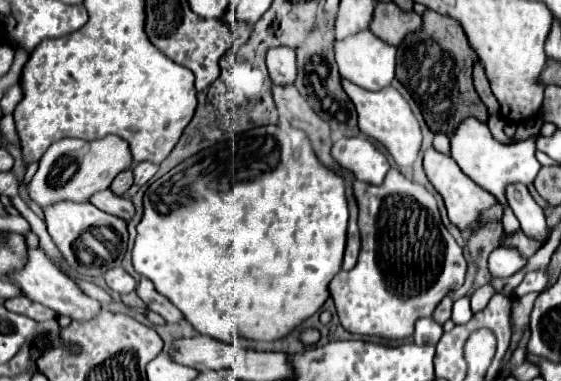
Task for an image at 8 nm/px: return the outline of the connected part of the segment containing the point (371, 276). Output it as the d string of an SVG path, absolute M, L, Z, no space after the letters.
M391 168L381 186L371 186L357 180L355 196L359 202L361 252L355 268L349 272L339 272L329 284L331 298L337 306L337 316L341 320L341 326L353 334L369 334L391 340L407 338L413 334L417 318L431 316L443 296L463 286L467 270L463 250L443 226L435 196L421 184L405 178L399 170Z

